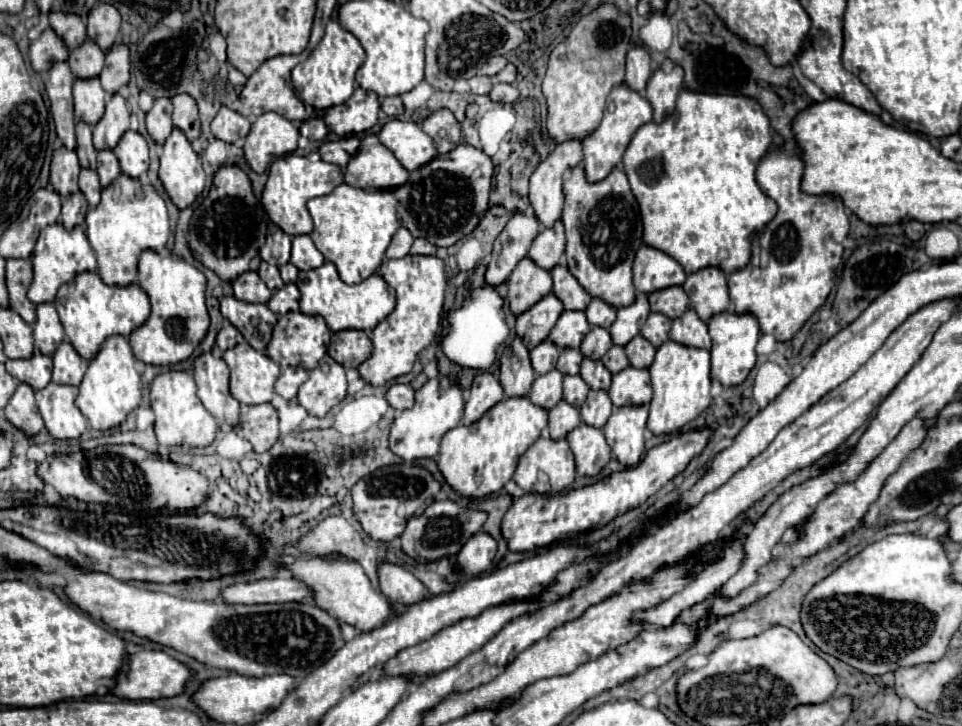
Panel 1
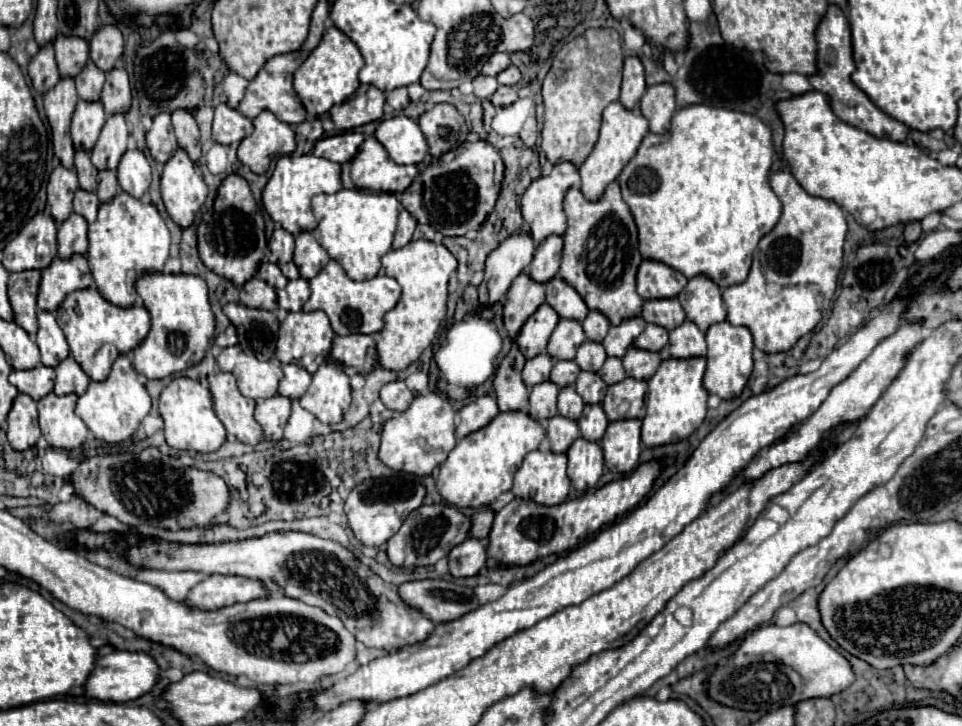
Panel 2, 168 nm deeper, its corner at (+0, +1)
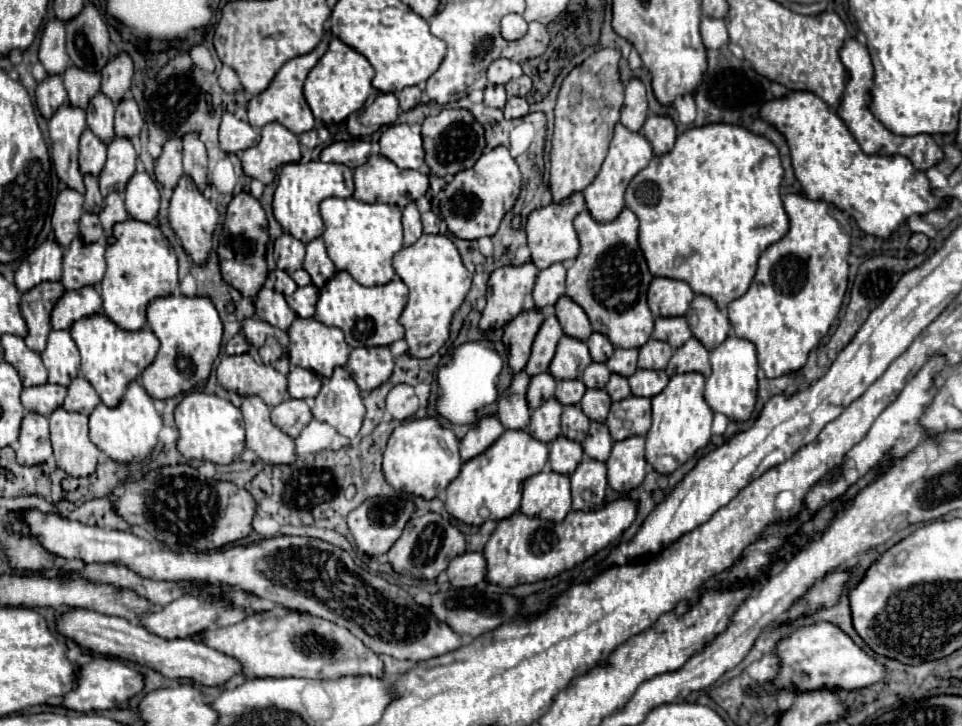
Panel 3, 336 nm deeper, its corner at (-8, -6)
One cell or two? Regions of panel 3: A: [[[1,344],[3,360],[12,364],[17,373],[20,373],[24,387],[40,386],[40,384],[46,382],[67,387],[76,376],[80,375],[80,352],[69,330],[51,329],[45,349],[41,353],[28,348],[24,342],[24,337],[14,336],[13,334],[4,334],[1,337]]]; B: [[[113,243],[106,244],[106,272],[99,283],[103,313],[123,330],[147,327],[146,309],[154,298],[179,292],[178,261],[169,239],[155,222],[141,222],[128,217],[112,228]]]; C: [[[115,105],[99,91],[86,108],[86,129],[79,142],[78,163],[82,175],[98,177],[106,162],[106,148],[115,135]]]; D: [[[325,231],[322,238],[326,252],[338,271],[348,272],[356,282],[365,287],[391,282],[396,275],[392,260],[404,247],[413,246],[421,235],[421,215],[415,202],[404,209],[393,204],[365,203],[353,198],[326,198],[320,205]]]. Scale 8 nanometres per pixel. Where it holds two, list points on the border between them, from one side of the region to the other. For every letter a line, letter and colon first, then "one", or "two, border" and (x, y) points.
A: two, border (40, 353), (44, 367), (48, 381)
B: one
C: two, border (86, 127), (96, 135), (106, 145)
D: two, border (402, 209), (401, 227), (403, 230), (404, 246)

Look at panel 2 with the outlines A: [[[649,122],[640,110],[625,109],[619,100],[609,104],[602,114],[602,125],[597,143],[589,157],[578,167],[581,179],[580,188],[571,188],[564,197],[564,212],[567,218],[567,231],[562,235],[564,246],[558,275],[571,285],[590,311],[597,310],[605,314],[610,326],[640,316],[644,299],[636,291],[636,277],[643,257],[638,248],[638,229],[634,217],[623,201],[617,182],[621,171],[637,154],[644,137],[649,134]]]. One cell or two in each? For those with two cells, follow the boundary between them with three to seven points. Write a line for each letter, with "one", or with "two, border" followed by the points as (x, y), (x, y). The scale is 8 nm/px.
A: two, border (616, 181), (611, 182), (602, 195), (594, 201), (588, 200), (580, 192), (580, 188)

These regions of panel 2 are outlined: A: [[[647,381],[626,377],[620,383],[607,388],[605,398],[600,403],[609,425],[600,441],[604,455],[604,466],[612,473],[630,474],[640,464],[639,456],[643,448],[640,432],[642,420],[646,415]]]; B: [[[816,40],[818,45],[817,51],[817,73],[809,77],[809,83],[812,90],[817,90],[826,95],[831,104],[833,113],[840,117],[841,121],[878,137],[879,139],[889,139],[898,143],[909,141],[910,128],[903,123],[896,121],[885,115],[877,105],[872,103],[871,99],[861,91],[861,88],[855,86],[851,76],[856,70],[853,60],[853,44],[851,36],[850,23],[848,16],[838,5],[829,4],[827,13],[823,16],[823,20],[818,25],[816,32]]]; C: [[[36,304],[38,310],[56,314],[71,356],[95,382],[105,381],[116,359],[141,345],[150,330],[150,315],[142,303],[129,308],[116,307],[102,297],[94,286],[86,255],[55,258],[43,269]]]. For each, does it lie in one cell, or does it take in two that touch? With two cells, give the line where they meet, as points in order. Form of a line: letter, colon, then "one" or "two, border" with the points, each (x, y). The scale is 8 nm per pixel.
A: two, border (641, 420), (638, 418), (625, 418), (610, 422)
B: one
C: two, border (94, 287), (81, 288), (78, 291), (72, 292), (55, 312)

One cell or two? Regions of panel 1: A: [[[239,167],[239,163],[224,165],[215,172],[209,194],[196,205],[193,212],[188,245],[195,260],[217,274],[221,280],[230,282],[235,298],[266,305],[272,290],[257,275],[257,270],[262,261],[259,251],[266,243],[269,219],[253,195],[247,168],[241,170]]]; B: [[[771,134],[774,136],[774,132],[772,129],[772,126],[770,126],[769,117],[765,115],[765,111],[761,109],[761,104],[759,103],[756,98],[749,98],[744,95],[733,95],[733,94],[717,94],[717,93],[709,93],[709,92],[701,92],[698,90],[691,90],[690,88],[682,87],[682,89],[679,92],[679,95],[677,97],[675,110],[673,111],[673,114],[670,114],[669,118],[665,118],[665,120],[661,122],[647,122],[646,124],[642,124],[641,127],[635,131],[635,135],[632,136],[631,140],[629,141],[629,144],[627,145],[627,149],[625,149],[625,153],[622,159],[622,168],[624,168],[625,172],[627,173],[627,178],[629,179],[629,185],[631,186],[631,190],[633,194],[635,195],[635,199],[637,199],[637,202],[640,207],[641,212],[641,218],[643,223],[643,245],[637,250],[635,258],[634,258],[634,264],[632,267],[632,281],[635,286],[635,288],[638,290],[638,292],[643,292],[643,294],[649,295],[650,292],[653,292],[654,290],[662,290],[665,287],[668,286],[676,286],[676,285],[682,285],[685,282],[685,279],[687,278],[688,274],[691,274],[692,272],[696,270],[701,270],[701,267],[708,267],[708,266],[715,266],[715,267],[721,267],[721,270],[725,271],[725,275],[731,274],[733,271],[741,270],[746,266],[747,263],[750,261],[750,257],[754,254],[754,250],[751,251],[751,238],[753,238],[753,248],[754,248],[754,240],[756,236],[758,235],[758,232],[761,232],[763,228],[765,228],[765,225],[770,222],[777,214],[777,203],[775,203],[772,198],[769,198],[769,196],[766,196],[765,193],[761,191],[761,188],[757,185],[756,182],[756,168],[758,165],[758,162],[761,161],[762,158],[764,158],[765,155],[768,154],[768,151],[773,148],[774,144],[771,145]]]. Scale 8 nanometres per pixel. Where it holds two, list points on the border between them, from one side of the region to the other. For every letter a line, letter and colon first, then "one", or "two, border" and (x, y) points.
A: two, border (256, 271), (250, 269), (242, 271), (231, 282)
B: two, border (643, 243), (655, 246), (668, 253), (680, 264), (687, 274)

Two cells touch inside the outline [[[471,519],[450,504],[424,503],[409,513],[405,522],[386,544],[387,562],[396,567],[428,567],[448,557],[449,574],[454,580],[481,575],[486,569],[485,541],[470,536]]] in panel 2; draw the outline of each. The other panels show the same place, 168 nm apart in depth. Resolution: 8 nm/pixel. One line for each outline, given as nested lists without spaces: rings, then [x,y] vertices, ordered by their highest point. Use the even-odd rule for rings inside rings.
[[[424,503],[409,513],[405,522],[386,544],[387,562],[396,567],[428,567],[449,556],[454,545],[460,545],[470,536],[471,519],[466,517],[459,508],[450,504]]]
[[[468,536],[449,550],[448,572],[454,580],[481,575],[479,571],[485,571],[487,559],[485,541]]]

